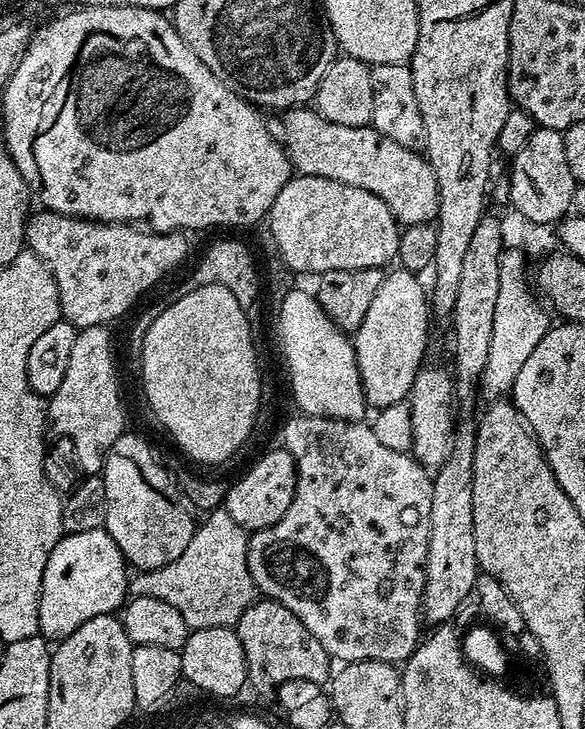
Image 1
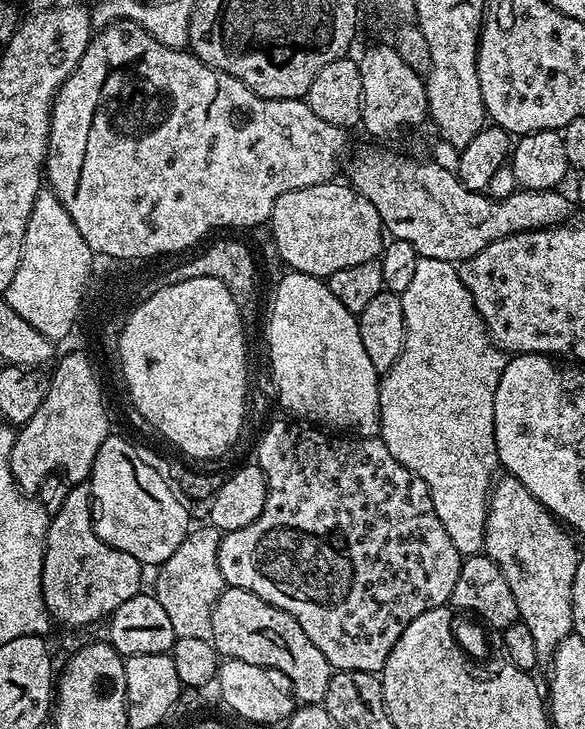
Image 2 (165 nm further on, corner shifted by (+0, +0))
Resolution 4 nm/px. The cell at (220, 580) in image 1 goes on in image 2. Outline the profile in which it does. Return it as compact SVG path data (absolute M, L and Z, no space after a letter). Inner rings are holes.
M205 524L198 530L193 529L178 550L157 569L154 594L165 607L166 614L174 625L177 639L182 637L212 639L212 612L216 607L217 598L226 587L217 558L221 535L220 529L211 524Z

